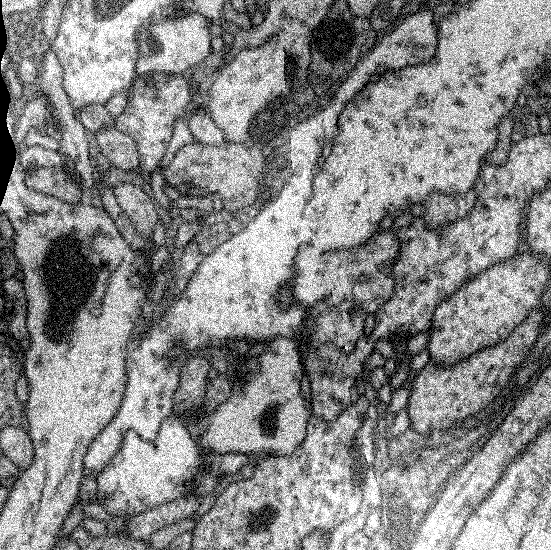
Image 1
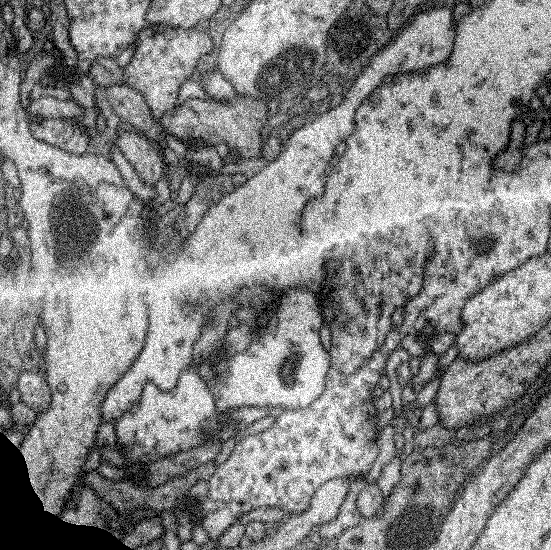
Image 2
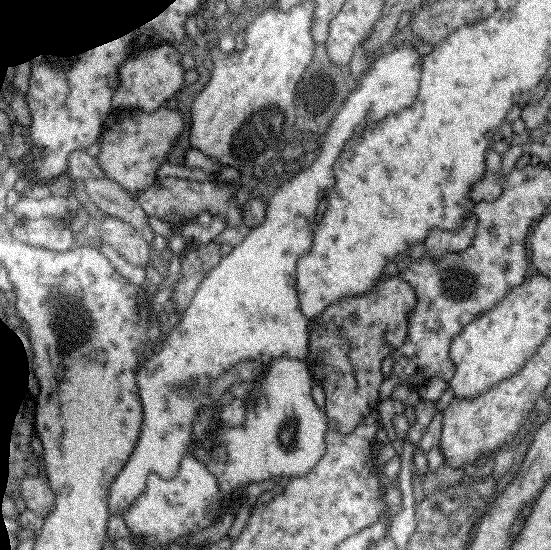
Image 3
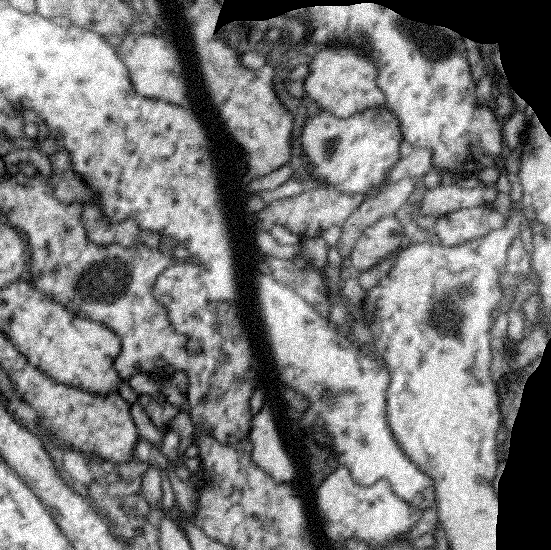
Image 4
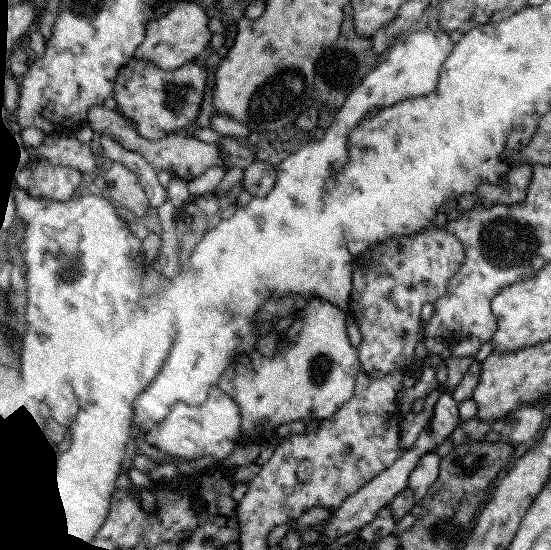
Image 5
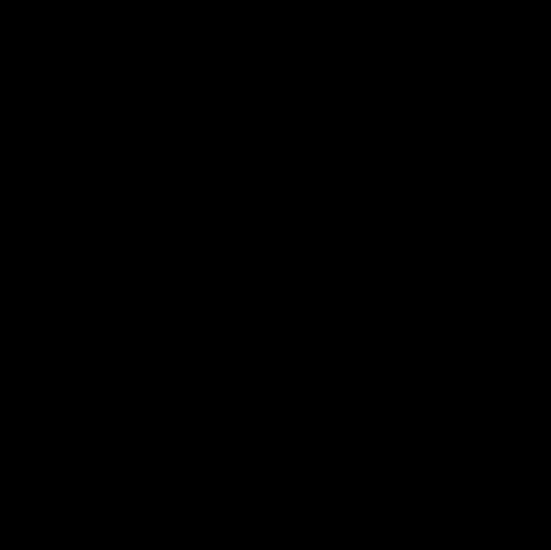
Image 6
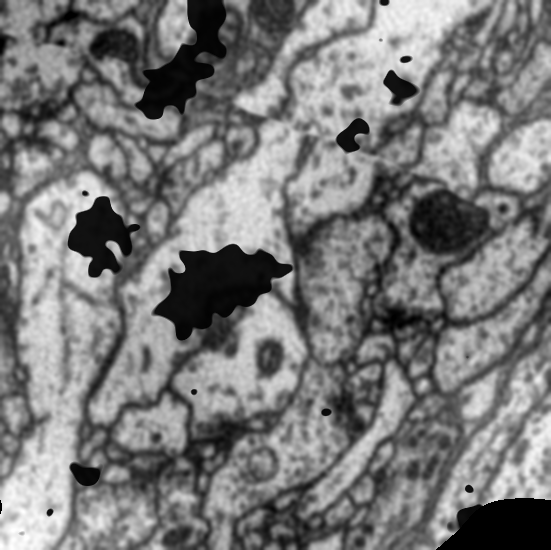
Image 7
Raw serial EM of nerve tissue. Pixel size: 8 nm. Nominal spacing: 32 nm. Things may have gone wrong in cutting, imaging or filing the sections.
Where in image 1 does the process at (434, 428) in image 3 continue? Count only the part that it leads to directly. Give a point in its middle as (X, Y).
(400, 400)

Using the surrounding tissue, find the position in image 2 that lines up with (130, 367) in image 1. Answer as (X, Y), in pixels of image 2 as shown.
(148, 313)

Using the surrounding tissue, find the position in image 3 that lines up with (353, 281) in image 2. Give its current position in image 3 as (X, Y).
(337, 340)

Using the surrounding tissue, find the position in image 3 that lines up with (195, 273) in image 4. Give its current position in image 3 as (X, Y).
(382, 290)

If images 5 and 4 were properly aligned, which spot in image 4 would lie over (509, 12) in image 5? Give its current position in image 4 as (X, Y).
(54, 18)

